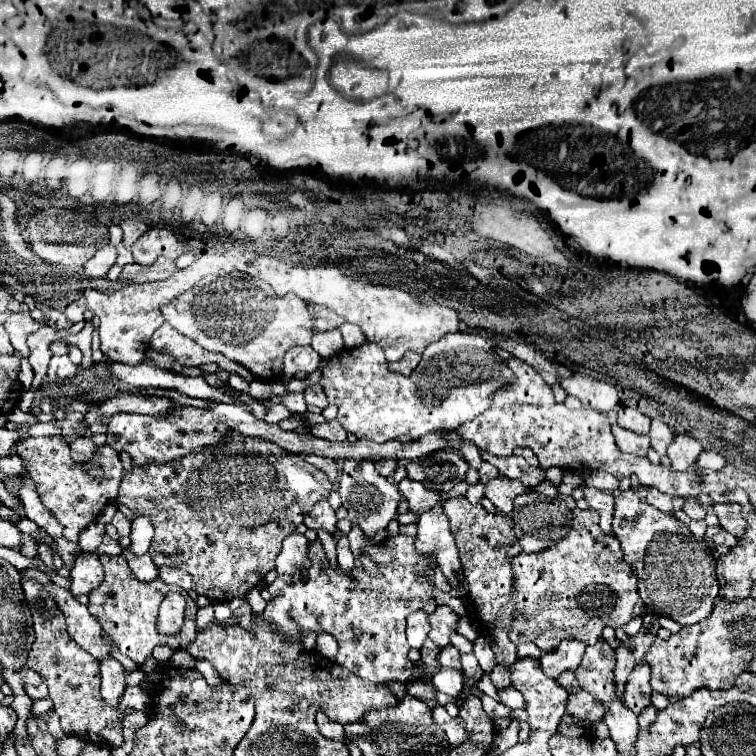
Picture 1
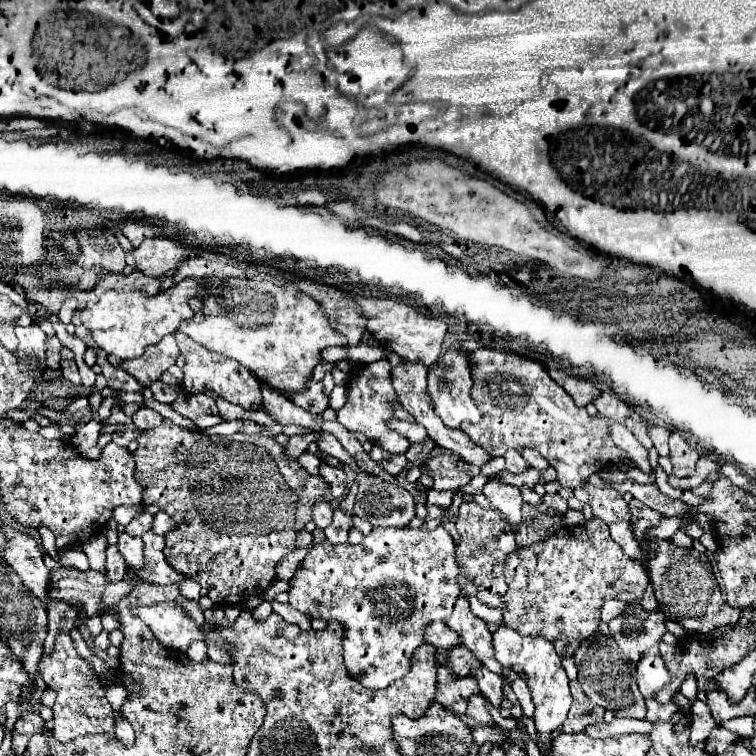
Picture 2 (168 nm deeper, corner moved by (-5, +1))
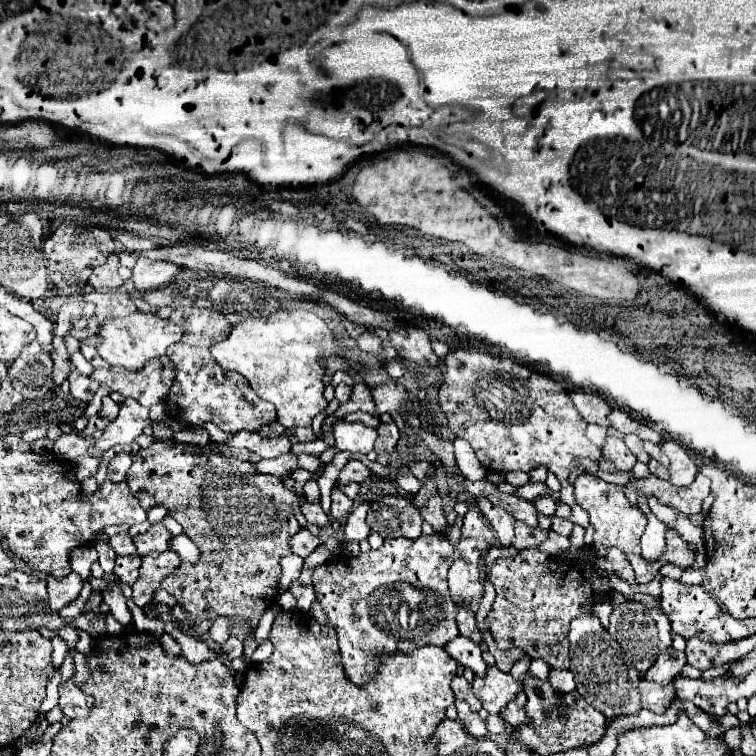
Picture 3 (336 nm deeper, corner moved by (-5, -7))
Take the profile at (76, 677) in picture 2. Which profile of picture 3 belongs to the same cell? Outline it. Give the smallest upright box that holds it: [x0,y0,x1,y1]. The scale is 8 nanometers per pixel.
[58,680,94,720]

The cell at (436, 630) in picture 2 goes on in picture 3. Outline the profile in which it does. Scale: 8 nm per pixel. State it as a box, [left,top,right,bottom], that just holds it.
[444,636,488,676]

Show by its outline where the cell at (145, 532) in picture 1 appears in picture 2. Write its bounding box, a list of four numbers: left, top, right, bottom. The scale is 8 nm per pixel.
[152,512,176,534]

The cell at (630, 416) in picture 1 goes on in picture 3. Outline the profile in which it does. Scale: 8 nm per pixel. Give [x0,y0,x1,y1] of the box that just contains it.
[624,434,650,462]

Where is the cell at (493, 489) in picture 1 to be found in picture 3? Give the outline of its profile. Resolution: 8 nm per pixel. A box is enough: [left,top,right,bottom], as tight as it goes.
[476,496,516,548]

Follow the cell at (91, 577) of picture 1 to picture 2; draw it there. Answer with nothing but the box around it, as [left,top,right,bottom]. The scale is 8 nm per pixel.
[104,546,128,582]

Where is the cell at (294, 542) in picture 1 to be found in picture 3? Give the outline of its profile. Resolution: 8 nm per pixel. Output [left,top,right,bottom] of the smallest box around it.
[290,528,320,558]

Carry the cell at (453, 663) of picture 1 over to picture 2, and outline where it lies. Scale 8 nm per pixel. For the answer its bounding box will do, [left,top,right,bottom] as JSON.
[470,666,504,708]

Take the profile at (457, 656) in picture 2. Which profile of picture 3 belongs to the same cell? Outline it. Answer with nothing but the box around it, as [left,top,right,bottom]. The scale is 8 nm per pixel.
[474,666,534,714]

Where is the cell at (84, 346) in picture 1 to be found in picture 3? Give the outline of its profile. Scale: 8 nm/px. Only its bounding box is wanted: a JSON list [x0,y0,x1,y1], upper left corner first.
[100,396,120,422]

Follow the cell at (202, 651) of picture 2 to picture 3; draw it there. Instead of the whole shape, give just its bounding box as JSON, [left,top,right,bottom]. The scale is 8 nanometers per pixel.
[160,613,216,664]

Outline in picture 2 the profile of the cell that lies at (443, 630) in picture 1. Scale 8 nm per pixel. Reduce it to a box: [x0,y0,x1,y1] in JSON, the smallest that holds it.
[444,596,504,676]

